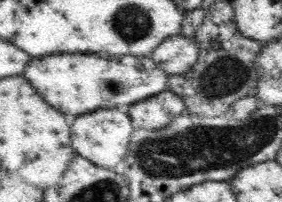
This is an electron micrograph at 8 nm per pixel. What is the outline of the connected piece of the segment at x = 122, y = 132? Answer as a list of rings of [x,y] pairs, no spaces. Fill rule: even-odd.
[[[116,108],[96,110],[96,112],[74,118],[74,124],[70,128],[72,128],[71,145],[76,154],[101,167],[106,166],[106,168],[113,170],[121,167],[122,156],[128,154],[126,150],[128,150],[128,144],[130,144],[134,130],[132,120],[124,112],[120,112]],[[106,156],[108,156],[108,164],[104,164]]]

